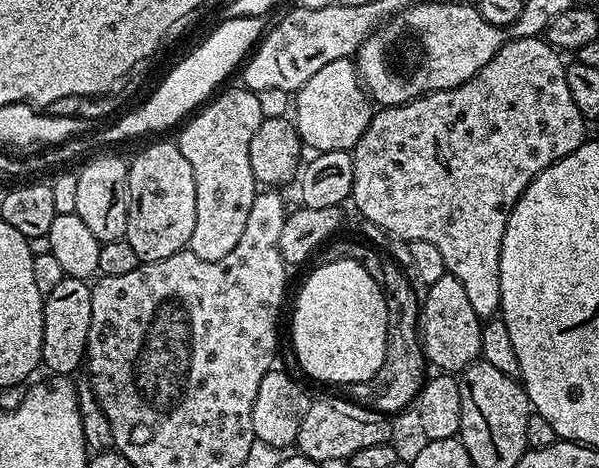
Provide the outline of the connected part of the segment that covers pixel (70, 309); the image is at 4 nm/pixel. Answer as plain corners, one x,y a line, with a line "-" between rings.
65,277
53,293
43,301
43,357
44,368
48,367
55,377
71,377
74,371
84,366
89,337
89,317
93,317
91,300
92,284
86,279

